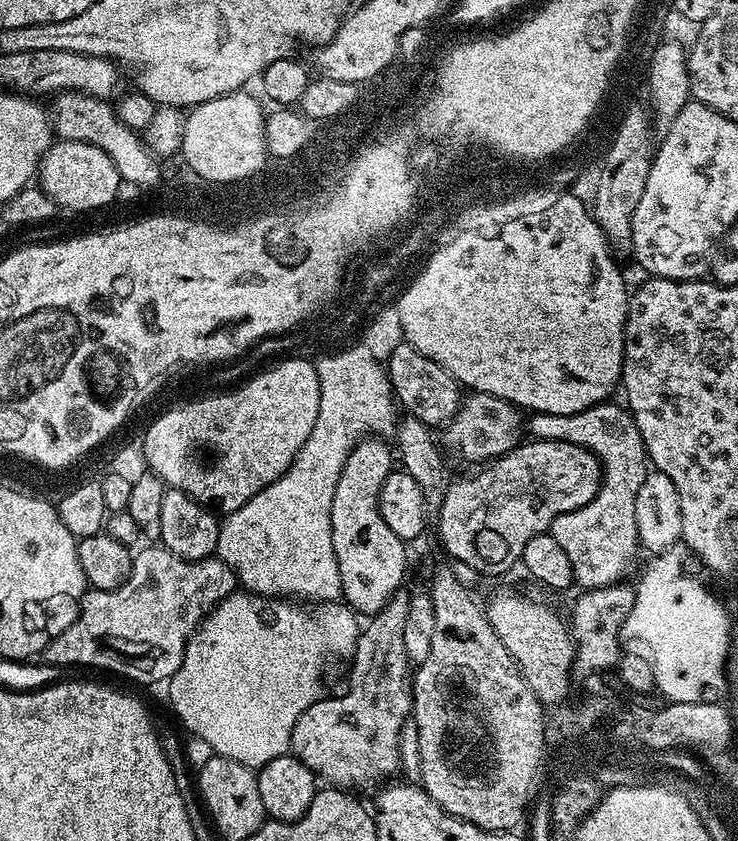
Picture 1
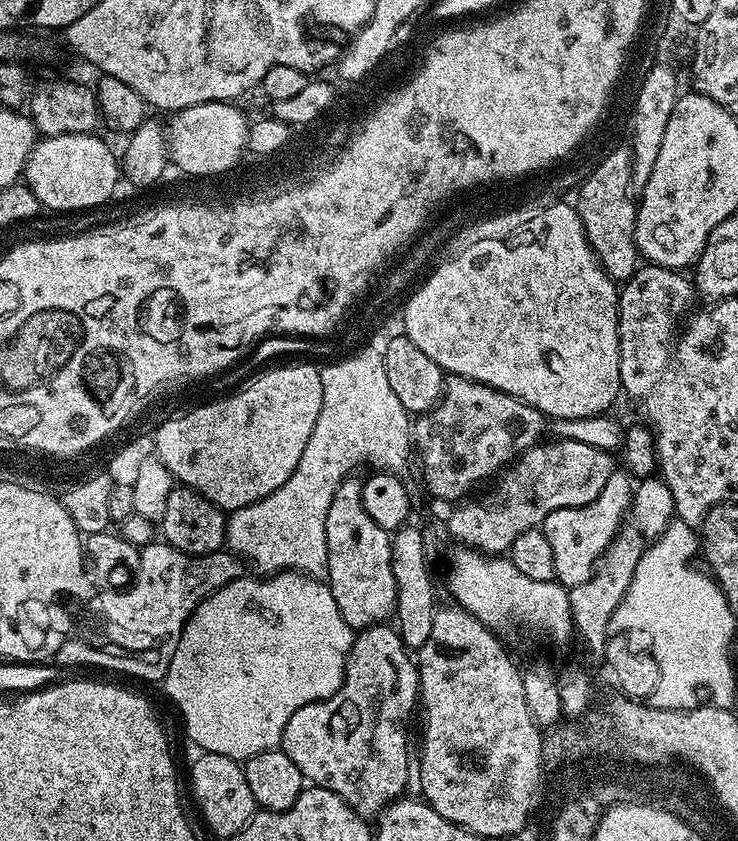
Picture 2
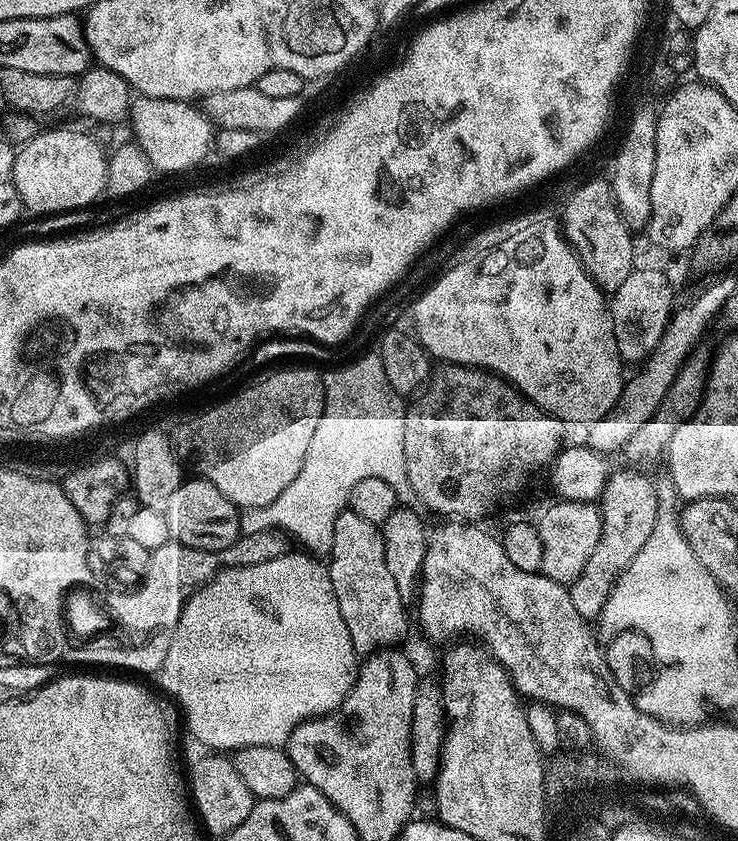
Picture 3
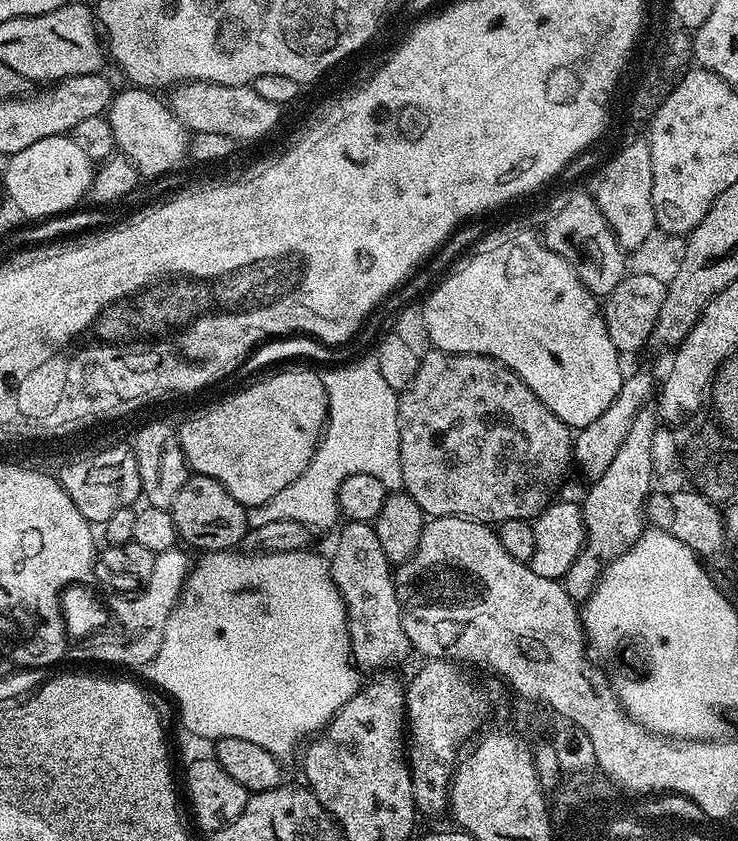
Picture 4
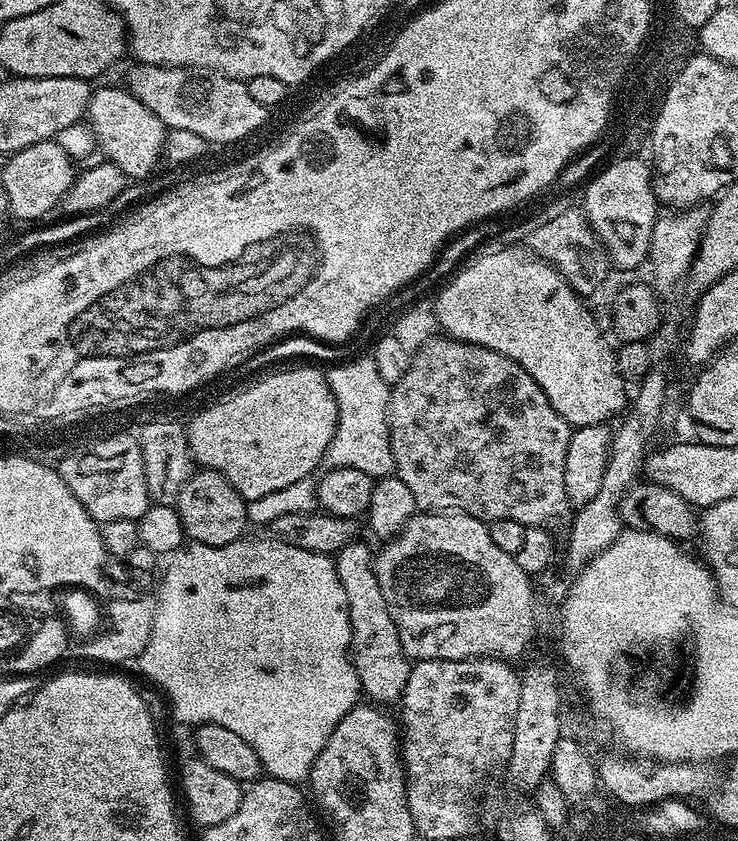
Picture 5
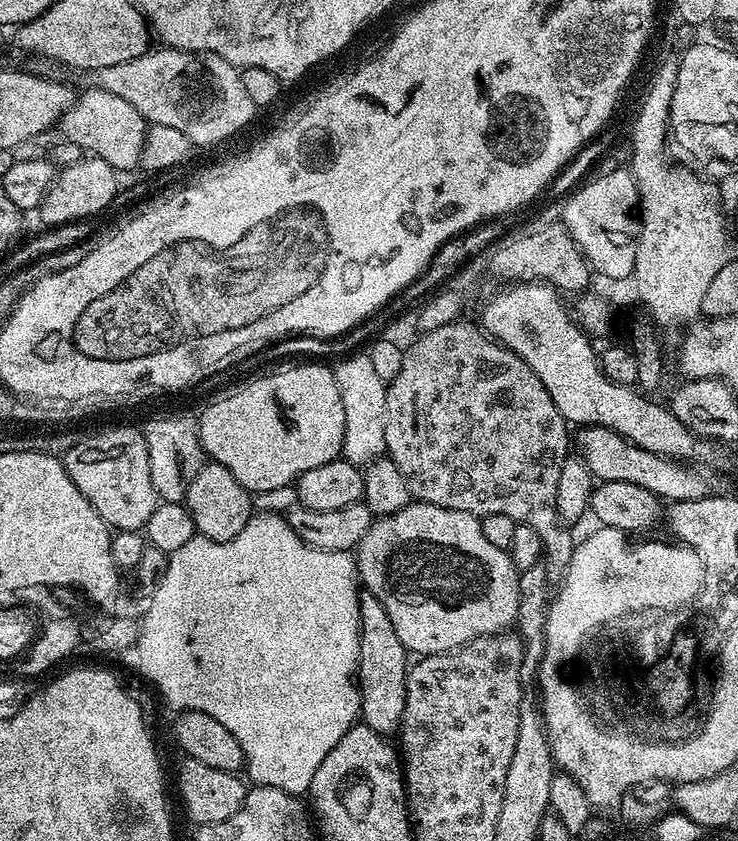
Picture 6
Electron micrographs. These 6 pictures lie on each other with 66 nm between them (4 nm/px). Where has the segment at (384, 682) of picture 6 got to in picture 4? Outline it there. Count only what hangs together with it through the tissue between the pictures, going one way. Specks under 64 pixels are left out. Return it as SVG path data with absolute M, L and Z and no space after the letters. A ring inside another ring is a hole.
M348 522L343 526L336 549L330 555L330 567L346 610L352 659L361 669L369 668L372 674L396 670L410 656L412 643L406 638L400 599L396 597L393 565L389 564L386 550L382 550L382 542L378 542L371 523Z

